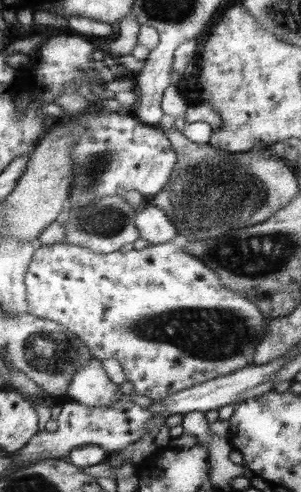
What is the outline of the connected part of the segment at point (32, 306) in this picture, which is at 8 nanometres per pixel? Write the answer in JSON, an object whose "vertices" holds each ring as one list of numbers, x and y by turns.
{"vertices":[[183,241,152,245,142,250,132,249,125,254,120,251,111,254,96,254,96,252,86,247,62,242,51,246,38,247,28,266,24,281,27,288,28,313,38,318,59,322,59,325,70,330,72,334,76,334,99,361,107,358,117,358,123,366,127,381,135,386,134,394,148,396,148,398,154,400,166,398,179,390,192,388,201,382,244,368,251,362,256,347,260,343,262,331,269,324,269,318,263,314,254,302,249,298,236,294,235,290,226,288,218,278,218,274,214,274,214,270,210,270,210,267,206,266,204,262,200,262,195,256,190,256,183,247]]}

